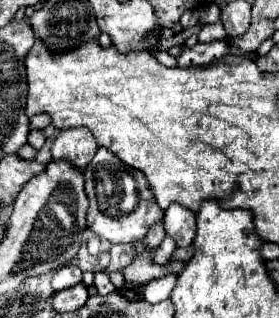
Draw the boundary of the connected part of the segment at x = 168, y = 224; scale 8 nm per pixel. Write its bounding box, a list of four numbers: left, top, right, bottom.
[164,203,196,247]

